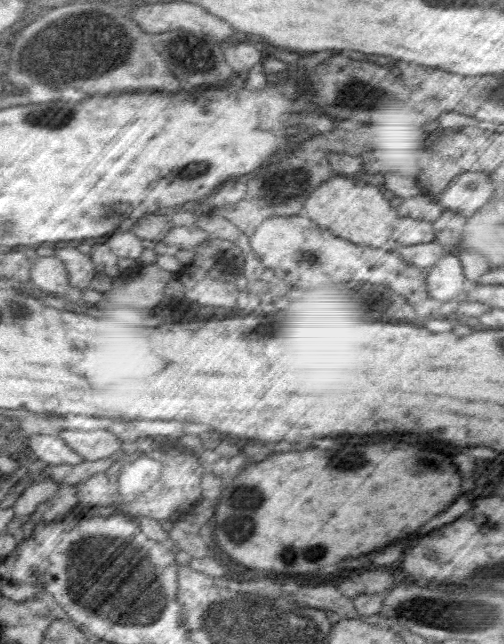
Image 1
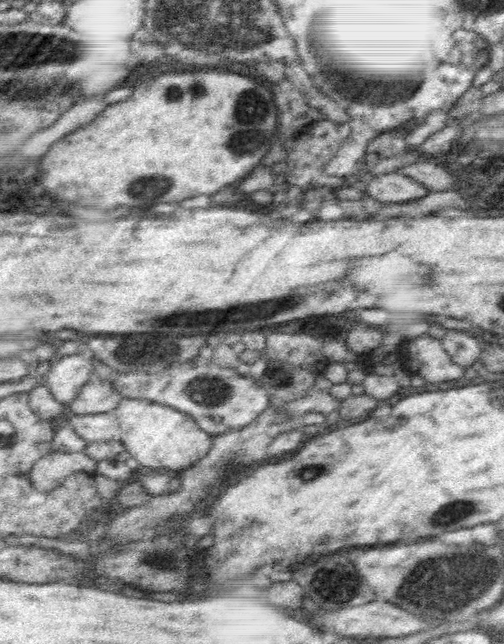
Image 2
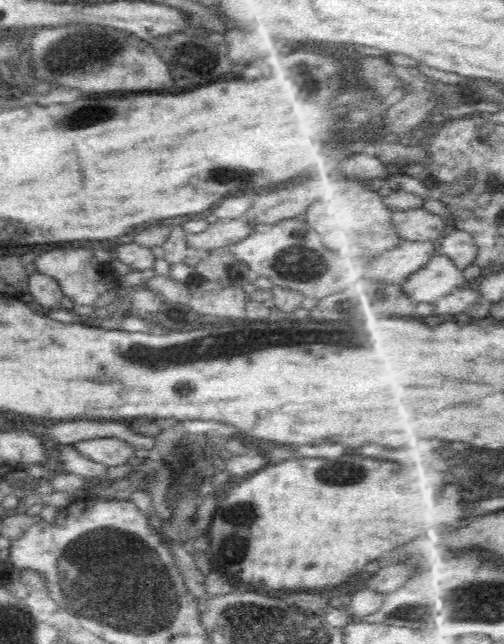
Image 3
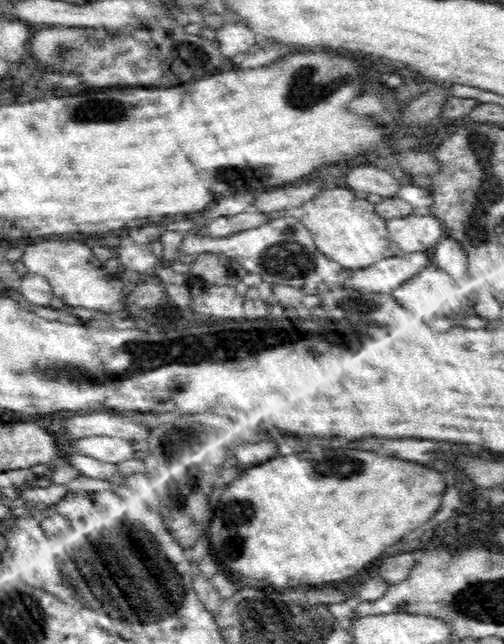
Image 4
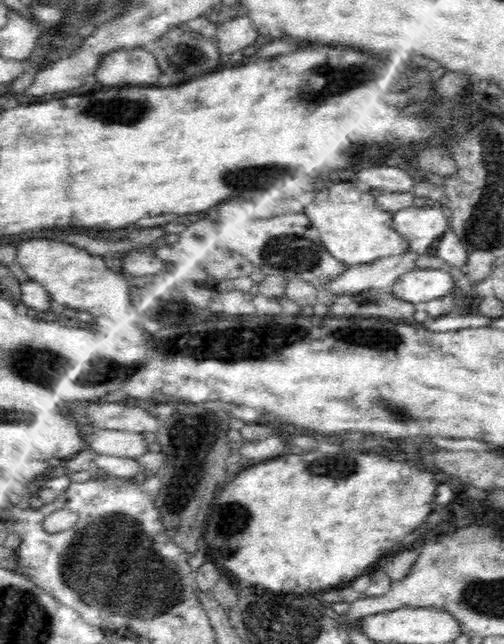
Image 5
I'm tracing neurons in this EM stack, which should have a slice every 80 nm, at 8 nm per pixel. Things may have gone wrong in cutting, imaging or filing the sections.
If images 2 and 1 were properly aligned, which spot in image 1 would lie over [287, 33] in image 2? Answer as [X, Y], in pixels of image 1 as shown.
[192, 607]

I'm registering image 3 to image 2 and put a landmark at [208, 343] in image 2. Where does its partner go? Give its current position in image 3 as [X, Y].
[300, 311]

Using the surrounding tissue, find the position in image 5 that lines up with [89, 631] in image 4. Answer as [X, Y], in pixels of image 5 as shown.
[88, 630]

